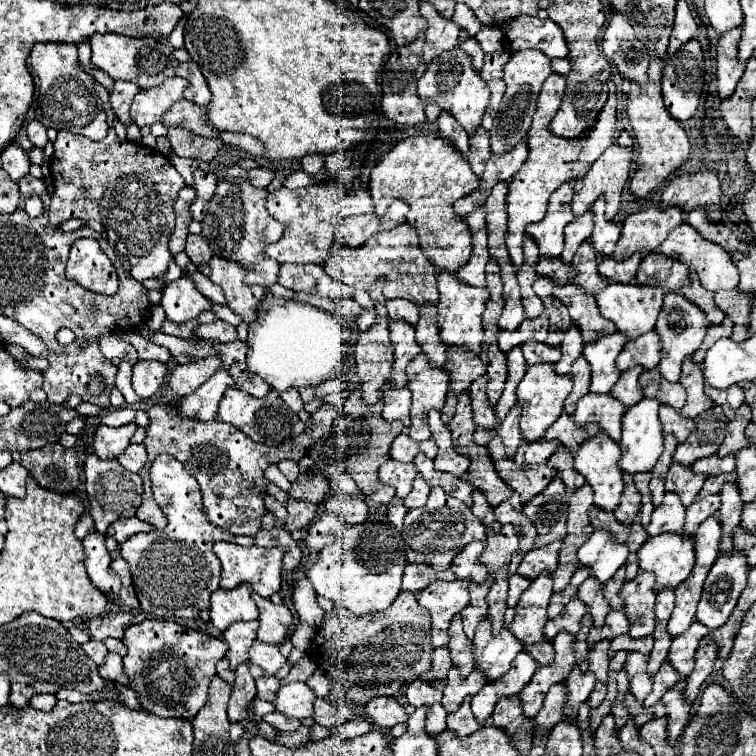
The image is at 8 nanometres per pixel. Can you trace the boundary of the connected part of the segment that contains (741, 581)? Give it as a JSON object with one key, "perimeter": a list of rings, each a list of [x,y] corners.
{"perimeter":[[[731,550],[721,554],[713,568],[709,570],[707,582],[703,586],[703,594],[701,594],[701,602],[697,606],[697,620],[703,622],[709,630],[715,630],[719,626],[723,626],[727,622],[727,618],[731,616],[741,590],[747,586],[747,574],[749,574],[749,564],[747,564],[747,556],[743,550]]]}

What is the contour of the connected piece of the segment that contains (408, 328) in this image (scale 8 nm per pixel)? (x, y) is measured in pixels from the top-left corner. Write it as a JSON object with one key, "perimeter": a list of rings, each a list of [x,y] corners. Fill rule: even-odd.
{"perimeter":[[[393,320],[389,324],[391,342],[395,348],[395,364],[393,364],[393,384],[407,386],[407,366],[421,352],[419,342],[415,340],[415,326],[405,320]]]}

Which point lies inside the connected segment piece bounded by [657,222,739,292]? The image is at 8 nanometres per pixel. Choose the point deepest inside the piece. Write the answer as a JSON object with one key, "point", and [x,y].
{"point":[716,270]}

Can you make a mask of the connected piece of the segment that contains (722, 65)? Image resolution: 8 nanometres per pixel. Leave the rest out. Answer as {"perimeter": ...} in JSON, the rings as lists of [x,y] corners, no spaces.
{"perimeter":[[[733,28],[725,32],[717,44],[717,84],[719,84],[717,90],[721,98],[733,94],[745,70],[745,64],[737,60],[739,40],[741,40],[741,28]]]}

